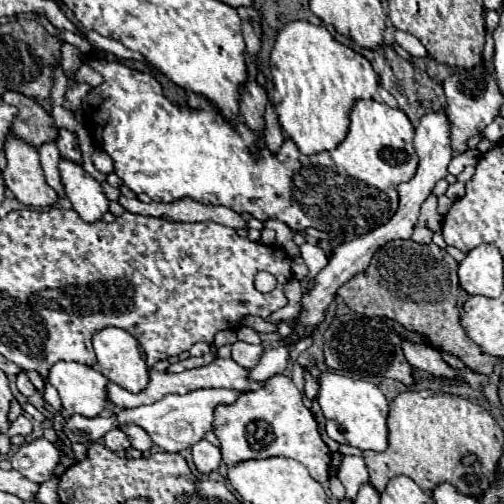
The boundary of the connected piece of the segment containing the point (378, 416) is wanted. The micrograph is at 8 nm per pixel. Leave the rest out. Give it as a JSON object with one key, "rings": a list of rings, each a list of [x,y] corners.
{"rings":[[[312,367],[310,373],[316,379],[316,383],[320,385],[318,403],[326,417],[328,437],[332,437],[334,441],[338,441],[342,445],[356,447],[360,451],[366,451],[366,449],[384,451],[388,447],[388,429],[386,429],[388,401],[382,395],[382,391],[374,383],[338,375],[334,371],[320,371],[320,369]]]}

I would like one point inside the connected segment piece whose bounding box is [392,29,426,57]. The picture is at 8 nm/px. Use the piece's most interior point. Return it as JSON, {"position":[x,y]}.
{"position":[405,40]}

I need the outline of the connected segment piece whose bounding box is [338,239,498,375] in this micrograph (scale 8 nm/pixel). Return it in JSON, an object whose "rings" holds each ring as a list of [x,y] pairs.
{"rings":[[[412,239],[390,241],[374,253],[364,273],[352,277],[338,289],[338,295],[352,311],[364,317],[386,317],[398,321],[404,329],[426,335],[430,345],[438,351],[448,351],[462,359],[472,371],[488,375],[498,363],[498,357],[484,353],[460,325],[464,313],[462,303],[468,299],[468,293],[460,287],[456,271],[456,259],[434,243],[424,245]]]}

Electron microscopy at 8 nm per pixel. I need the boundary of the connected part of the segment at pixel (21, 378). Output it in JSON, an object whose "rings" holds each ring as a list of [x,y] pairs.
{"rings":[[[20,373],[16,379],[16,387],[24,397],[32,397],[36,393],[36,387],[30,383],[30,379],[26,377],[26,373]]]}

